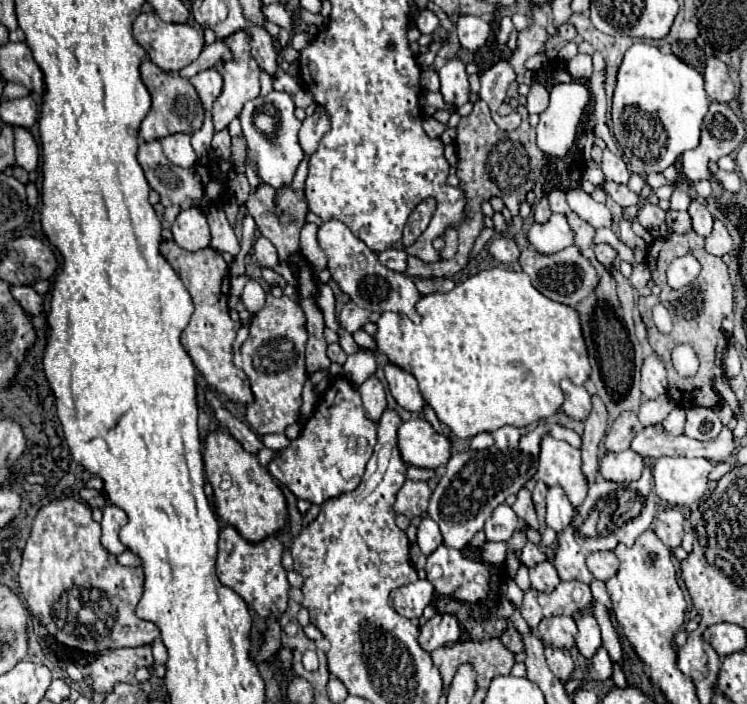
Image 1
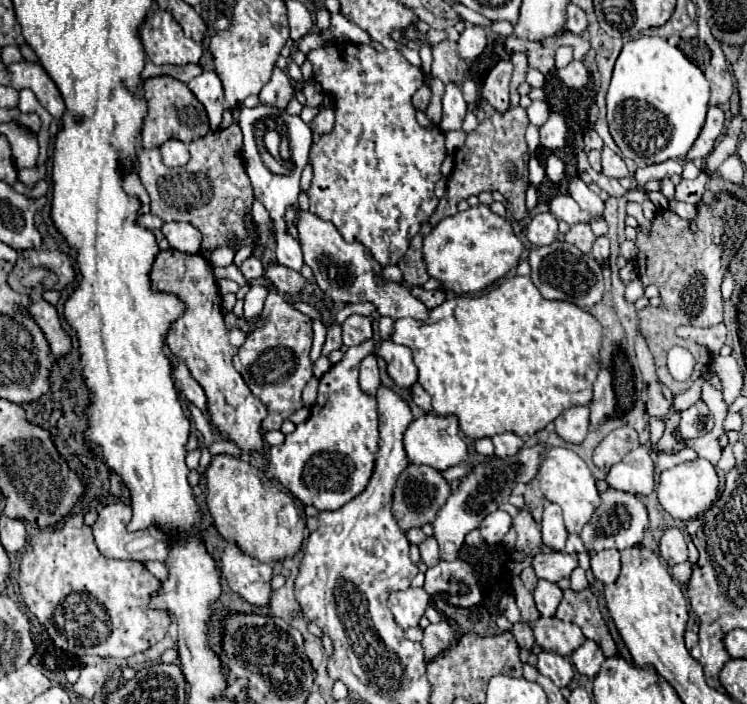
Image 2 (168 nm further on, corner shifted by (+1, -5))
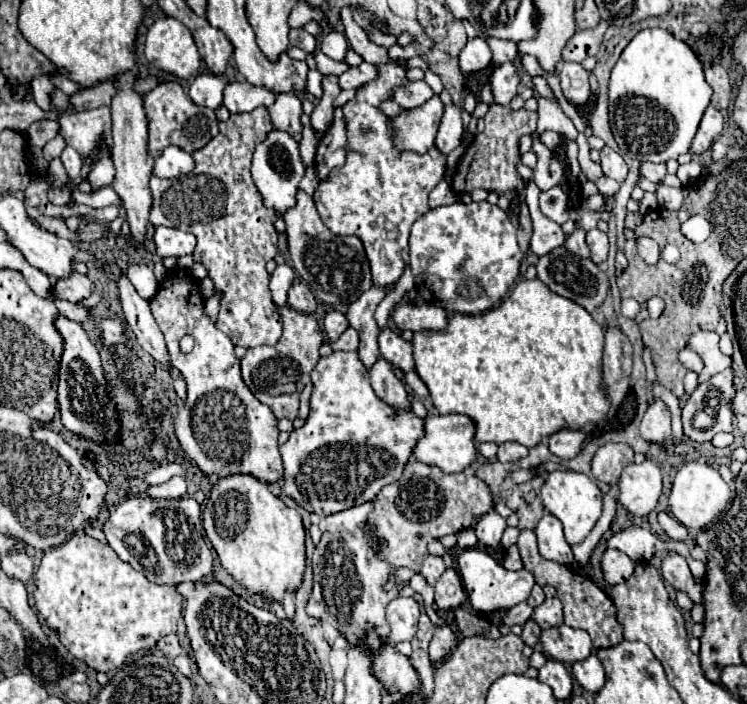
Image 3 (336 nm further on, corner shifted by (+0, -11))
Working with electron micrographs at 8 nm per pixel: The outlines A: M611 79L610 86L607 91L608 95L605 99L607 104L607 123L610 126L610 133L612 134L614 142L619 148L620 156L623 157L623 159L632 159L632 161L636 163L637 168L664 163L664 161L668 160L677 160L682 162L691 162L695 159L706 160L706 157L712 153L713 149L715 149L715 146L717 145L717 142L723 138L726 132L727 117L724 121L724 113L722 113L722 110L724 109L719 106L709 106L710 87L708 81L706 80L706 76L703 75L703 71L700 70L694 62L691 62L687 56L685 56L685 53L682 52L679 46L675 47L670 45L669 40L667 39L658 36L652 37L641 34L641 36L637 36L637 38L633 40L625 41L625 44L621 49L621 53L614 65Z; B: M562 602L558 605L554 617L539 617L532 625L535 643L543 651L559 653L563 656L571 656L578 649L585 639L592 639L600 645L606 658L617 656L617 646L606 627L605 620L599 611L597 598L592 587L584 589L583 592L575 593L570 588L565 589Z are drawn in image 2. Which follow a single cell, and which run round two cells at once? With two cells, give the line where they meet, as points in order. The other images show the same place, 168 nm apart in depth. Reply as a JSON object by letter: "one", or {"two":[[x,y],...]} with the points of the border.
{"A":{"two":[[709,106],[706,110],[705,121],[701,126],[701,130],[685,154],[684,160]]},"B":{"two":[[555,616],[572,622],[587,637]]}}

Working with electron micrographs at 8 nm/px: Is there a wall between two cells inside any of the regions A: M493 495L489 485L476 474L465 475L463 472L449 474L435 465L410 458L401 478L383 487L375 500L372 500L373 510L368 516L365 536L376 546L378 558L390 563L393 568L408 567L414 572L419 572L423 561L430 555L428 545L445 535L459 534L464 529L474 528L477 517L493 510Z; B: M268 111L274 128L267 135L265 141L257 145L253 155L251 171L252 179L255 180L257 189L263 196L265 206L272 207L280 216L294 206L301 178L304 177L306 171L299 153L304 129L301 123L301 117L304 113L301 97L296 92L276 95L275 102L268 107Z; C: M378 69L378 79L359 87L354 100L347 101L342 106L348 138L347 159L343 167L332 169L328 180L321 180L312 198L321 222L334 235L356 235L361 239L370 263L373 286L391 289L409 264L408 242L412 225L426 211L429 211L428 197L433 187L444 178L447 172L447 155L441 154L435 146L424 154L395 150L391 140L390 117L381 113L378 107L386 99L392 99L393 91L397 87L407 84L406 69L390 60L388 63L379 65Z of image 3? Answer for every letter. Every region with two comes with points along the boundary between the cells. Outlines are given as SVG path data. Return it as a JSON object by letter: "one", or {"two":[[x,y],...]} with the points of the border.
{"A":"one","B":{"two":[[274,128],[290,134],[299,142]]},"C":"one"}

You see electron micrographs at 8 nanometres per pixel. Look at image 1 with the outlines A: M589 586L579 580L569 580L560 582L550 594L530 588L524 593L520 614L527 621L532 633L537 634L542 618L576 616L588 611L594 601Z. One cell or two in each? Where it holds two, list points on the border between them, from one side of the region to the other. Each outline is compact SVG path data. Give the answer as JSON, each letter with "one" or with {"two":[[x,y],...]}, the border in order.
{"A":"one"}

